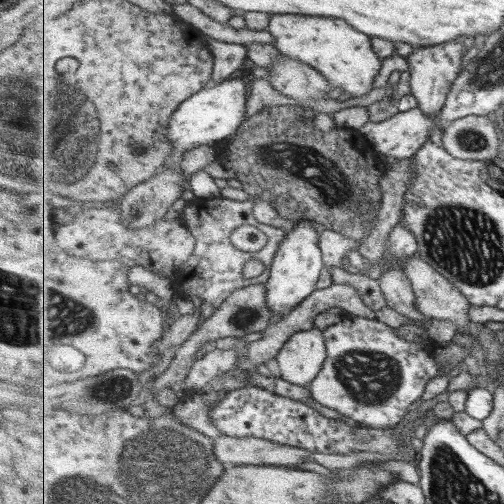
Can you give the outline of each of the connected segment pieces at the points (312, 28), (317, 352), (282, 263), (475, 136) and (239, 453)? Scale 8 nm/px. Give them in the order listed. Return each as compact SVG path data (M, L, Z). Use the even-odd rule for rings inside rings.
M272 14L268 31L275 37L281 54L305 62L324 74L333 88L343 88L345 94L359 97L373 90L373 80L381 70L381 58L371 46L371 38L359 32L345 20L297 14Z
M315 326L288 338L276 360L281 378L303 387L321 372L327 357L324 331Z
M303 216L280 242L273 261L270 279L266 282L268 303L274 315L281 314L282 318L285 318L286 314L289 314L299 302L303 302L317 290L317 280L321 276L323 267L326 267L319 239L320 234L315 228L315 221Z
M471 115L444 130L444 145L458 159L489 161L497 156L501 141L491 118Z
M223 435L217 438L216 453L225 466L276 465L287 467L303 463L314 452L254 436L237 438Z

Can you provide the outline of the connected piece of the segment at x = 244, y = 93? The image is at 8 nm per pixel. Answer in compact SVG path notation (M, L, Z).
M246 76L227 79L217 84L211 84L194 94L181 104L181 108L173 114L169 126L169 140L173 144L174 152L187 152L191 148L205 144L215 145L224 138L234 135L247 120L247 97L249 94L249 80Z

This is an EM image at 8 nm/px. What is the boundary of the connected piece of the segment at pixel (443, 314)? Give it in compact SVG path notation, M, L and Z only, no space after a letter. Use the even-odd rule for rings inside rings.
M420 256L405 258L398 264L407 273L407 278L412 282L416 294L416 309L428 318L438 318L457 323L462 330L472 330L468 315L468 308L471 306L470 300L450 281L445 278L436 268L427 264Z

